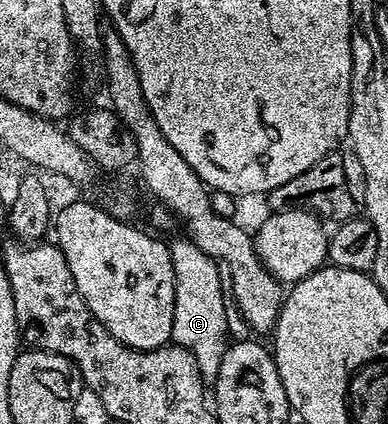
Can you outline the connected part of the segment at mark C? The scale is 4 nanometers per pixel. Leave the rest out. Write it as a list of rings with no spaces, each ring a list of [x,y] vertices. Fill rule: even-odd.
[[[180,239],[175,242],[172,240],[169,248],[173,259],[173,275],[175,276],[175,306],[173,307],[171,341],[185,347],[185,351],[189,351],[189,355],[193,355],[193,359],[197,359],[197,371],[201,371],[204,382],[213,383],[217,379],[221,359],[225,359],[225,351],[229,344],[227,331],[229,301],[225,296],[225,277],[221,272],[220,264],[215,258],[210,257],[200,245]]]

